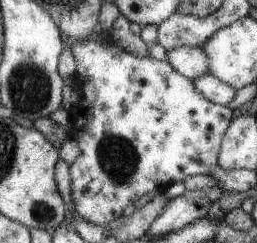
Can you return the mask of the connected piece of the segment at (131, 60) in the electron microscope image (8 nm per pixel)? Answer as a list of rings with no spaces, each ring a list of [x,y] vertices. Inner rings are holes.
[[[98,32],[93,33],[90,38],[84,40],[69,39],[65,35],[65,43],[67,43],[74,51],[79,71],[78,77],[83,82],[83,94],[82,100],[73,107],[72,114],[79,116],[79,119],[73,119],[73,131],[77,141],[80,145],[80,156],[77,161],[69,167],[71,173],[71,195],[74,202],[74,209],[78,212],[78,215],[91,224],[103,226],[108,224],[110,221],[116,220],[118,217],[123,215],[123,211],[129,207],[135,200],[141,199],[143,195],[155,191],[155,189],[167,188],[171,183],[175,181],[183,181],[185,177],[190,175],[208,175],[212,172],[212,169],[217,167],[218,155],[220,149],[221,137],[223,137],[224,131],[227,129],[231,117],[231,110],[225,106],[214,104],[213,102],[207,101],[200,93],[196,92],[193,81],[186,77],[183,77],[174,68],[174,65],[169,61],[163,61],[155,59],[153,56],[135,57],[131,53],[127,53],[125,49],[113,43],[110,45],[109,42],[104,40],[104,37]]]

